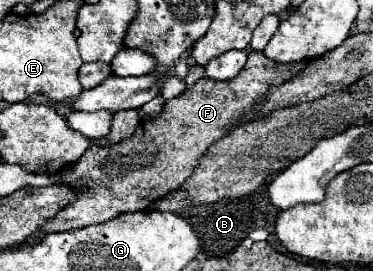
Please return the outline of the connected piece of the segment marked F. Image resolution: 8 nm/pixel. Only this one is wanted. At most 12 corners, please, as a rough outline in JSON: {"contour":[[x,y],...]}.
{"contour":[[248,52],[232,80],[198,80],[60,184],[64,232],[146,210],[272,84],[304,62]]}

